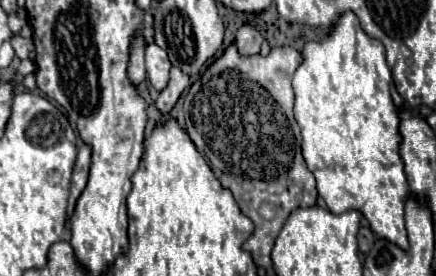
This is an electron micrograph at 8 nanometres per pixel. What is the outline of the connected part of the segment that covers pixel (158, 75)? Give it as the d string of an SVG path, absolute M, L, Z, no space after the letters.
M148 45L146 47L146 73L148 73L148 79L152 83L152 87L160 93L162 89L166 89L168 85L168 79L170 79L170 61L168 61L168 55L156 45Z

